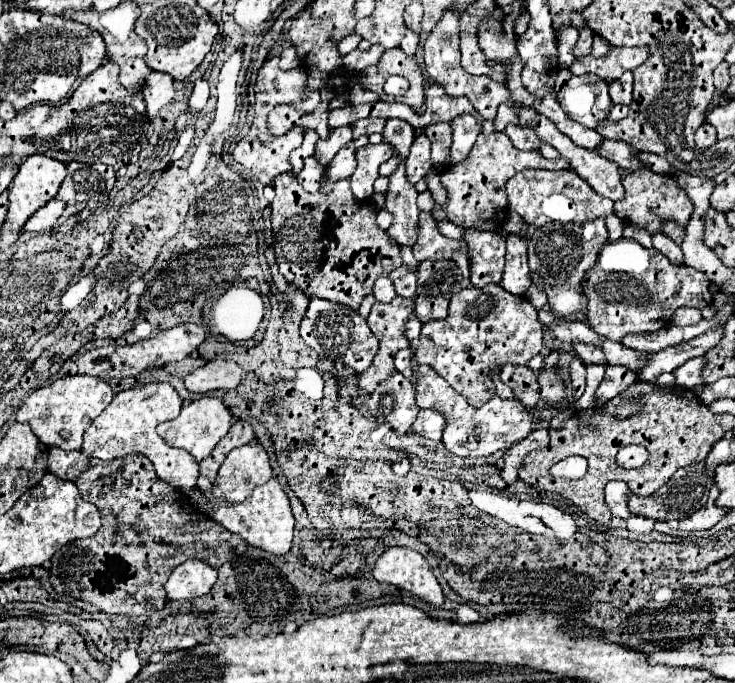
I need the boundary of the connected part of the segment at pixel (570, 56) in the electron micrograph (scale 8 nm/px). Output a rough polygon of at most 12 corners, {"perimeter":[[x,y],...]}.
{"perimeter":[[562,26],[558,36],[558,64],[570,68],[576,60],[578,30]]}

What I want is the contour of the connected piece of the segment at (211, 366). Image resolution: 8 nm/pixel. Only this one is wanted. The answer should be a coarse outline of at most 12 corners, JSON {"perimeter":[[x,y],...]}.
{"perimeter":[[210,360],[184,378],[194,394],[234,390],[242,368]]}

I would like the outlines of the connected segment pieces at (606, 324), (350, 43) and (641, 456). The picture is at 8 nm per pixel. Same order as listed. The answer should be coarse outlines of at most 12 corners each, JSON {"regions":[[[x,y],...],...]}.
{"regions":[[[632,240],[582,282],[608,340],[712,304],[710,280]],[[350,34],[338,42],[340,56],[356,50],[360,38]],[[640,444],[624,446],[616,456],[622,468],[638,468],[648,460]]]}

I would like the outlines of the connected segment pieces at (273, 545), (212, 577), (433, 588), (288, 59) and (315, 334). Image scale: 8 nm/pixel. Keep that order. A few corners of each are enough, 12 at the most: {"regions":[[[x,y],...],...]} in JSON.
{"regions":[[[276,478],[208,516],[250,546],[286,554],[294,516]],[[190,558],[172,570],[170,600],[208,594],[216,568]],[[388,548],[376,560],[378,582],[434,606],[444,594],[424,556]],[[292,46],[282,50],[280,68],[296,68],[300,62]],[[310,298],[300,336],[360,374],[378,352],[356,310]]]}

